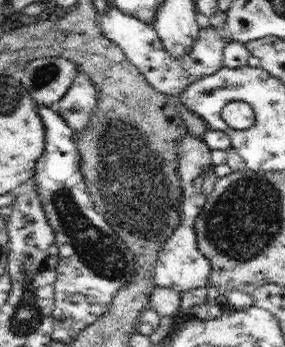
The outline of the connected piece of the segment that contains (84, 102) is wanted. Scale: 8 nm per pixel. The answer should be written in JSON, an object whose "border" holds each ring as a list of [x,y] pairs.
{"border":[[[76,68],[78,74],[72,80],[70,89],[66,95],[56,103],[56,111],[66,124],[75,132],[73,138],[80,136],[92,116],[92,110],[98,103],[96,87],[92,80],[80,68]]]}

